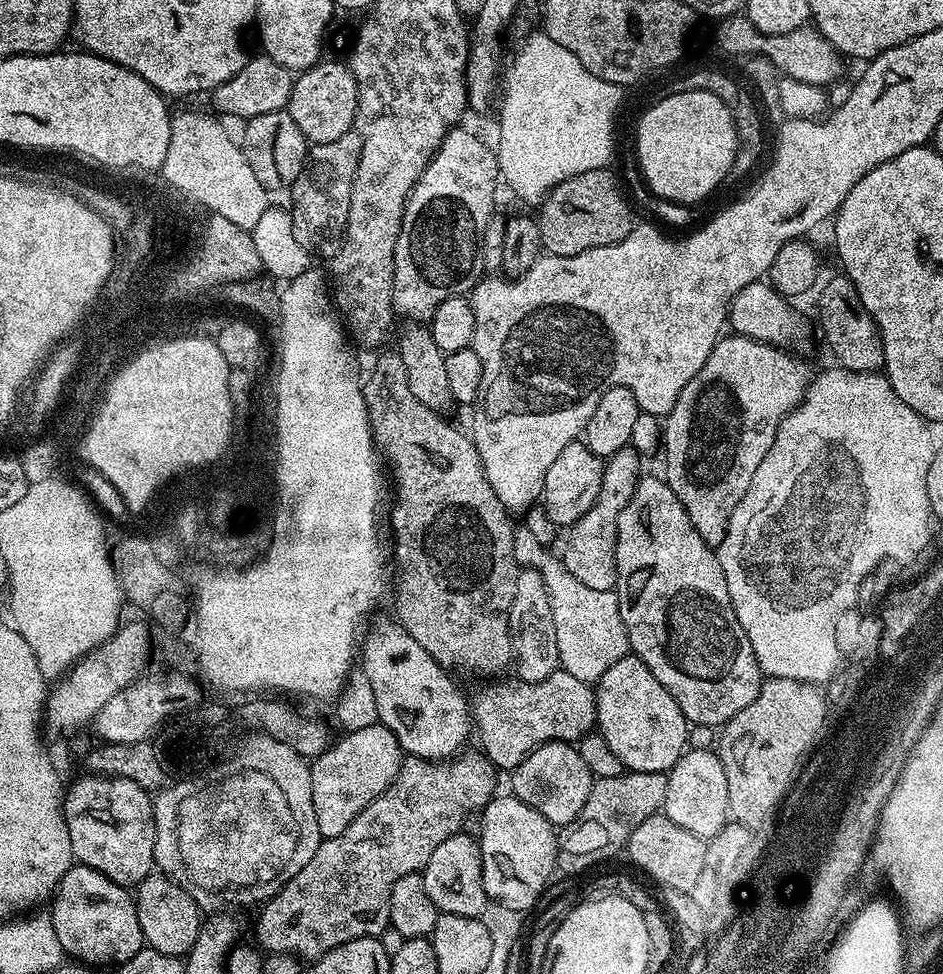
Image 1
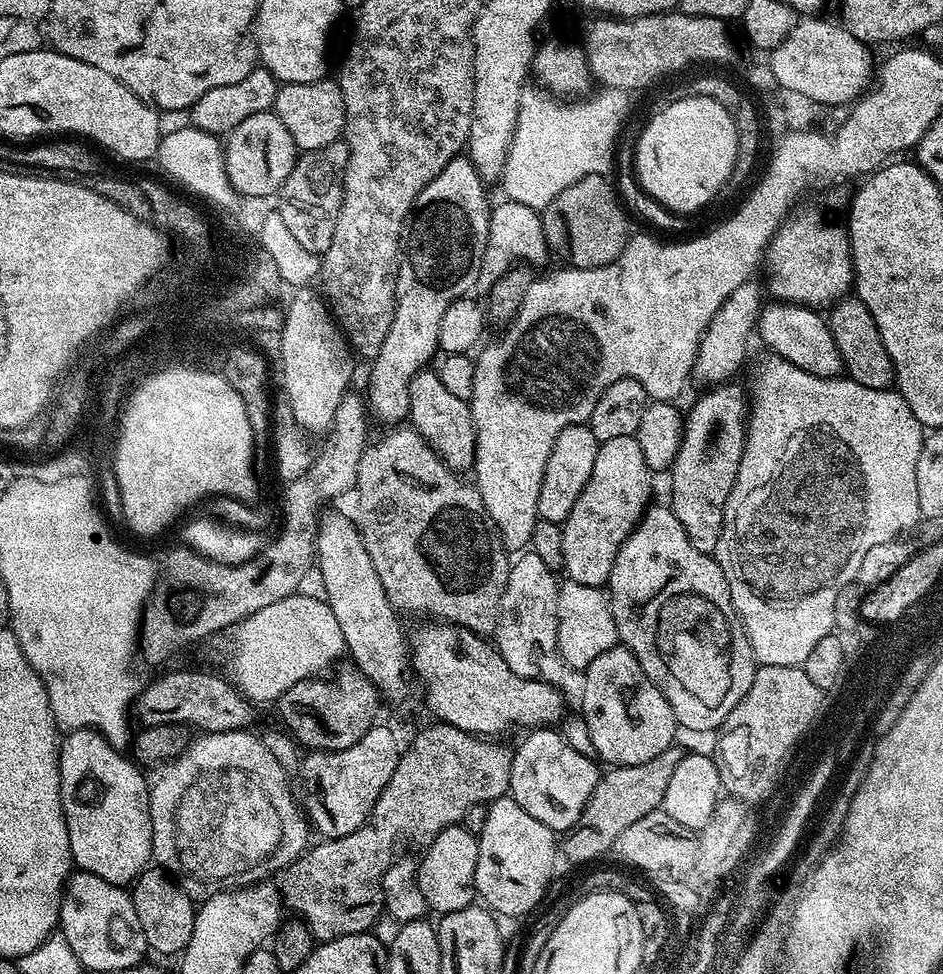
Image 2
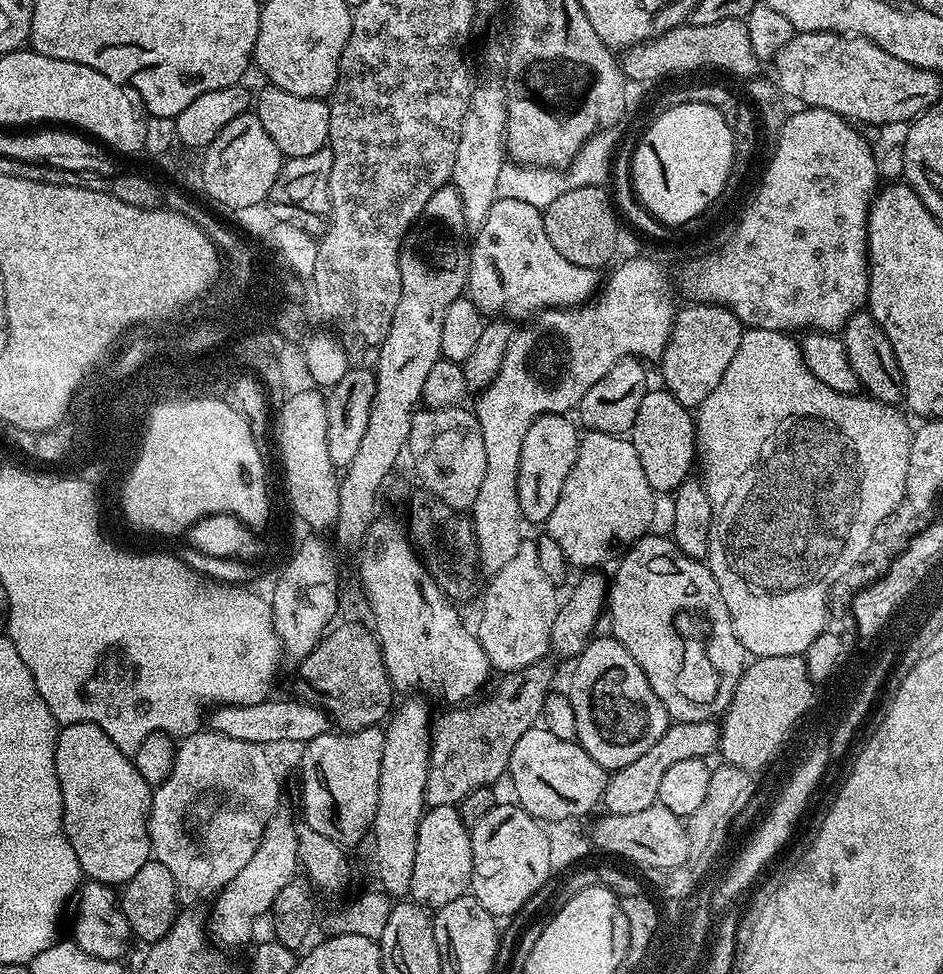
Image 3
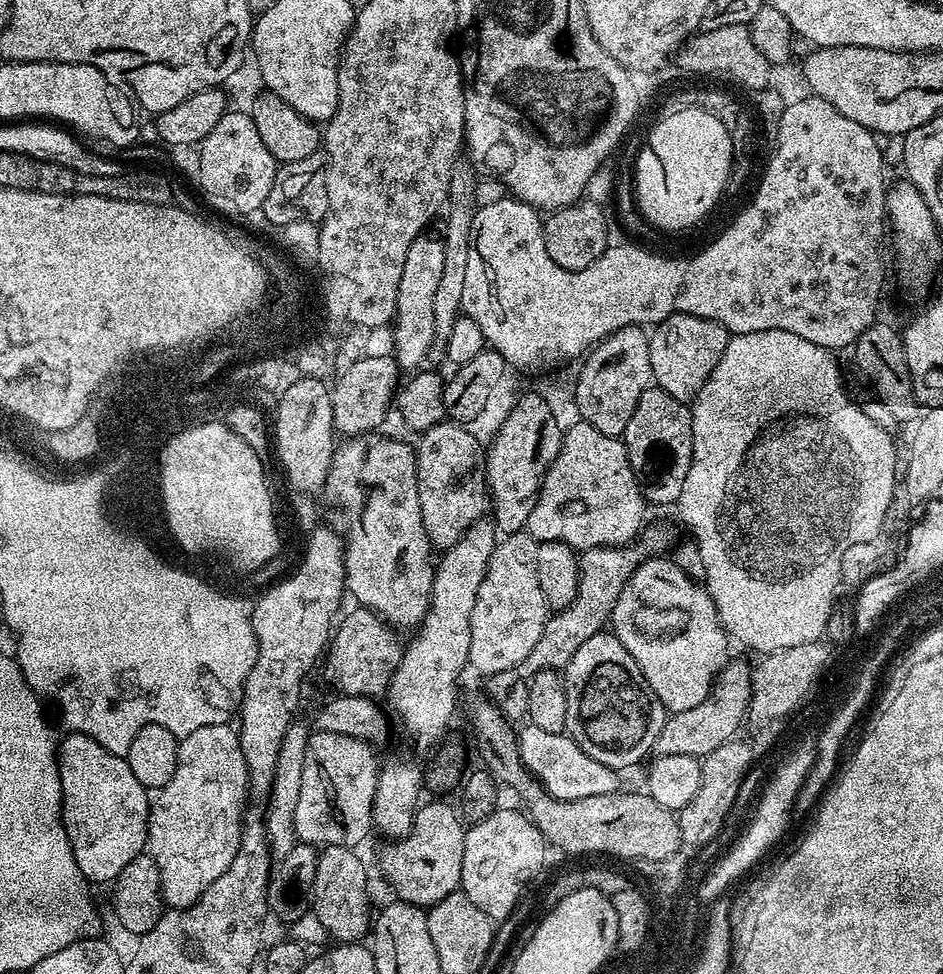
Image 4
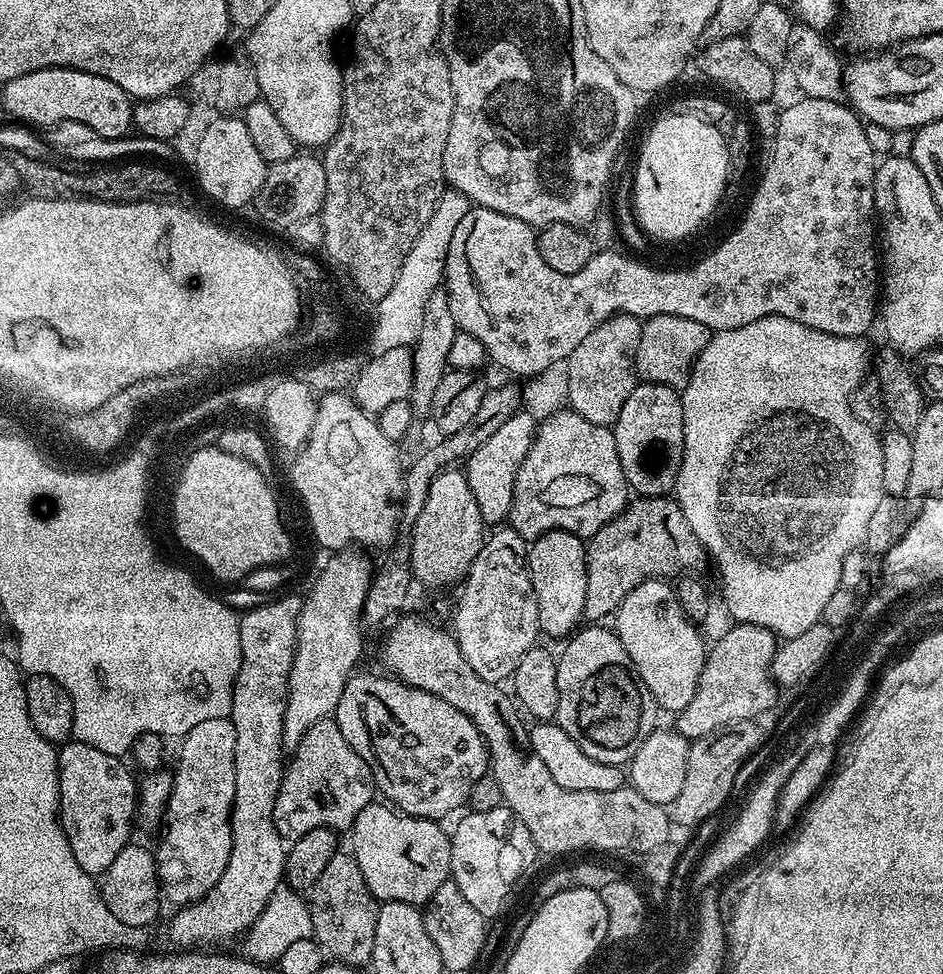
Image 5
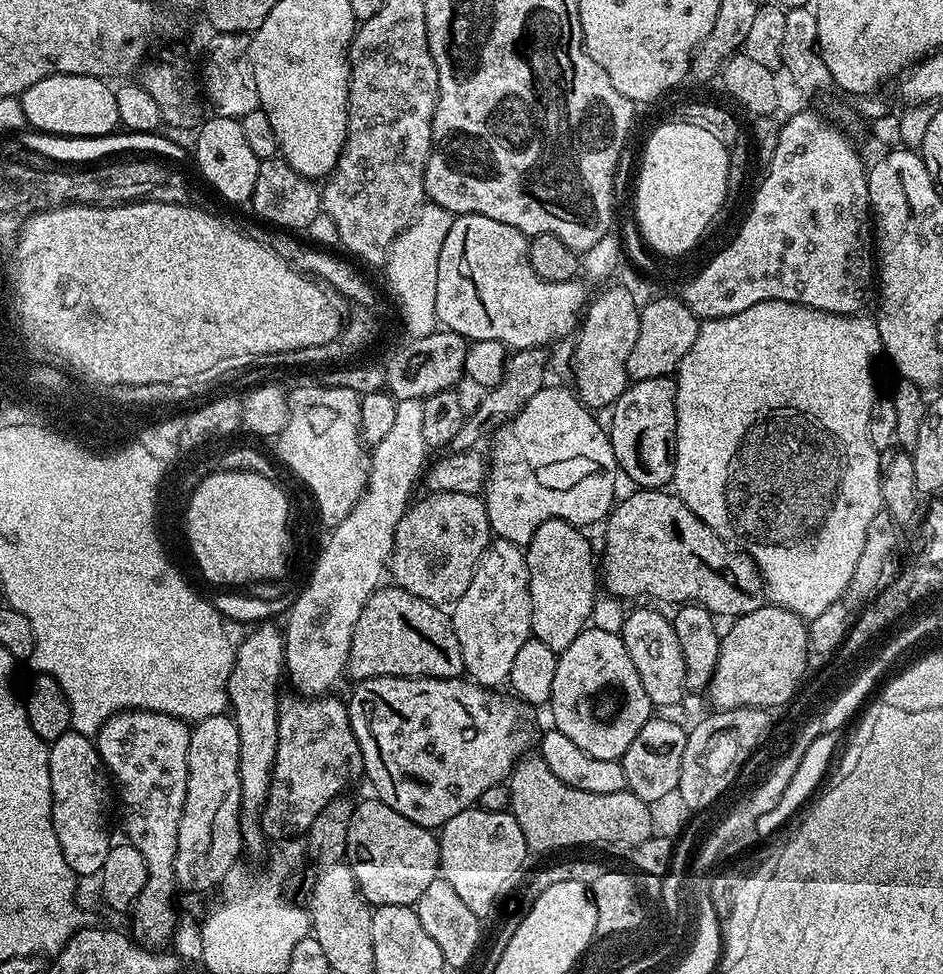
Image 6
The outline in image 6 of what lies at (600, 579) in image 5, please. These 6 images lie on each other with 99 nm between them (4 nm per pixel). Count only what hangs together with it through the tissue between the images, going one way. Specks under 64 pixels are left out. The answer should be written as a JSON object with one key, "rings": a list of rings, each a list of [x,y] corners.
{"rings":[[[642,487],[632,491],[636,492],[630,493],[624,501],[621,499],[608,513],[603,525],[604,553],[601,556],[599,553],[598,564],[602,569],[602,588],[607,595],[624,602],[631,596],[648,595],[665,600],[671,606],[695,602],[717,618],[745,616],[766,603],[764,577],[751,556],[718,538],[718,534],[714,534],[714,530],[710,530],[710,526],[706,526],[706,522],[671,491]]]}

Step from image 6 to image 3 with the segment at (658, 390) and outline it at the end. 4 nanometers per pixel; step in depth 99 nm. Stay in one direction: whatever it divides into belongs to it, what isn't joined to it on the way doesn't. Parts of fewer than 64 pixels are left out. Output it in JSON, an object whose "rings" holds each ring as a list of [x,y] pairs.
{"rings":[[[650,390],[642,398],[630,439],[634,450],[638,450],[638,462],[642,462],[646,482],[650,482],[652,491],[657,494],[672,494],[693,475],[692,459],[697,459],[698,456],[696,421],[693,413],[684,408],[678,398],[671,396],[667,390],[659,391]]]}

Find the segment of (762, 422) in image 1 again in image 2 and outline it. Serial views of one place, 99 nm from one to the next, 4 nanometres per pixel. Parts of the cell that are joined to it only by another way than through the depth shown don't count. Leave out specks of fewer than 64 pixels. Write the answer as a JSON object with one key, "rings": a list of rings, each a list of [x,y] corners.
{"rings":[[[720,382],[704,390],[684,416],[684,433],[674,458],[672,475],[672,513],[682,522],[686,538],[697,550],[712,554],[722,534],[724,507],[736,481],[740,454],[746,435],[746,392],[734,382]]]}

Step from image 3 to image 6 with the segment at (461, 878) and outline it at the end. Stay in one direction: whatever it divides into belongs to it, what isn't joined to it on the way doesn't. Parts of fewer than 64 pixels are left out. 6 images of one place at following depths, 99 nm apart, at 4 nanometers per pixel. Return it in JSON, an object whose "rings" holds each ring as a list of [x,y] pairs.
{"rings":[[[369,798],[361,804],[359,801],[353,807],[348,831],[346,863],[352,868],[361,894],[372,906],[381,904],[412,906],[418,898],[422,898],[426,886],[430,886],[430,882],[434,882],[440,876],[440,842],[433,829],[418,826],[410,822],[410,818],[402,818],[402,814],[390,810],[390,806],[386,806],[381,800]]]}

